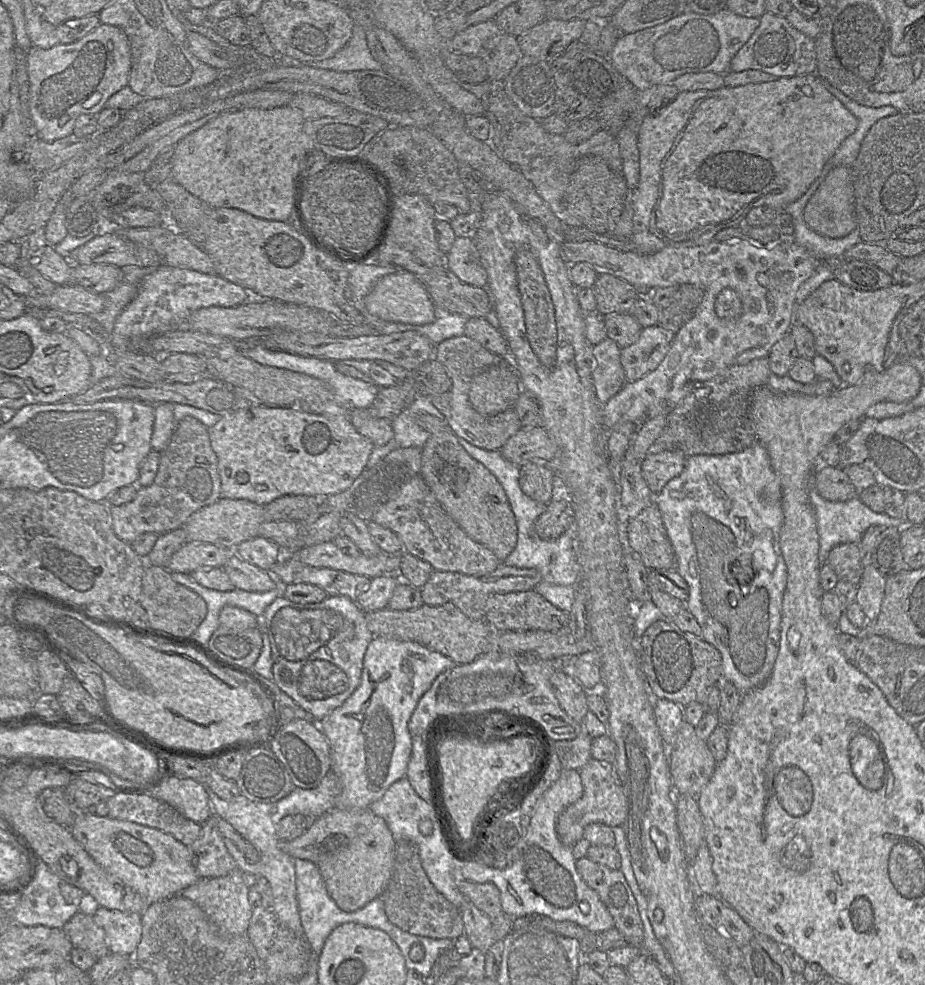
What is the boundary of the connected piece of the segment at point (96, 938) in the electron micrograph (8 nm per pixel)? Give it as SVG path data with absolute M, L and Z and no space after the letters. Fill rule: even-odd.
M78 911L62 929L73 948L87 951L97 959L110 953L105 932L94 922L92 915Z

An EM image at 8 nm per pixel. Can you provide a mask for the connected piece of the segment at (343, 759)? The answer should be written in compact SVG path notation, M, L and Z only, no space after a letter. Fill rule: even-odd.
M374 637L371 640L364 655L359 685L340 707L318 723L330 746L331 769L340 782L340 794L334 808L367 809L384 795L392 783L405 777L412 749L408 721L419 699L436 677L456 665L459 664L416 642L387 637Z

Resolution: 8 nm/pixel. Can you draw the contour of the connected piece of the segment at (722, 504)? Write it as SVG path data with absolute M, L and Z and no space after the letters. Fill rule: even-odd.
M755 442L740 452L688 456L682 473L671 479L659 493L654 495L654 502L661 512L663 525L676 555L675 570L686 581L689 588L685 608L693 614L699 623L702 629L702 638L721 654L723 680L731 682L741 695L763 685L773 671L779 652L782 602L787 585L787 566L780 548L780 531L784 520L782 488L780 479L771 466L767 450L762 444Z

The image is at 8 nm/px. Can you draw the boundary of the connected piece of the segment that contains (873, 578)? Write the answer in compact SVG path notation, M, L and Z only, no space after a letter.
M872 564L864 566L857 585L855 602L861 607L868 621L874 620L879 613L885 583L886 578Z

